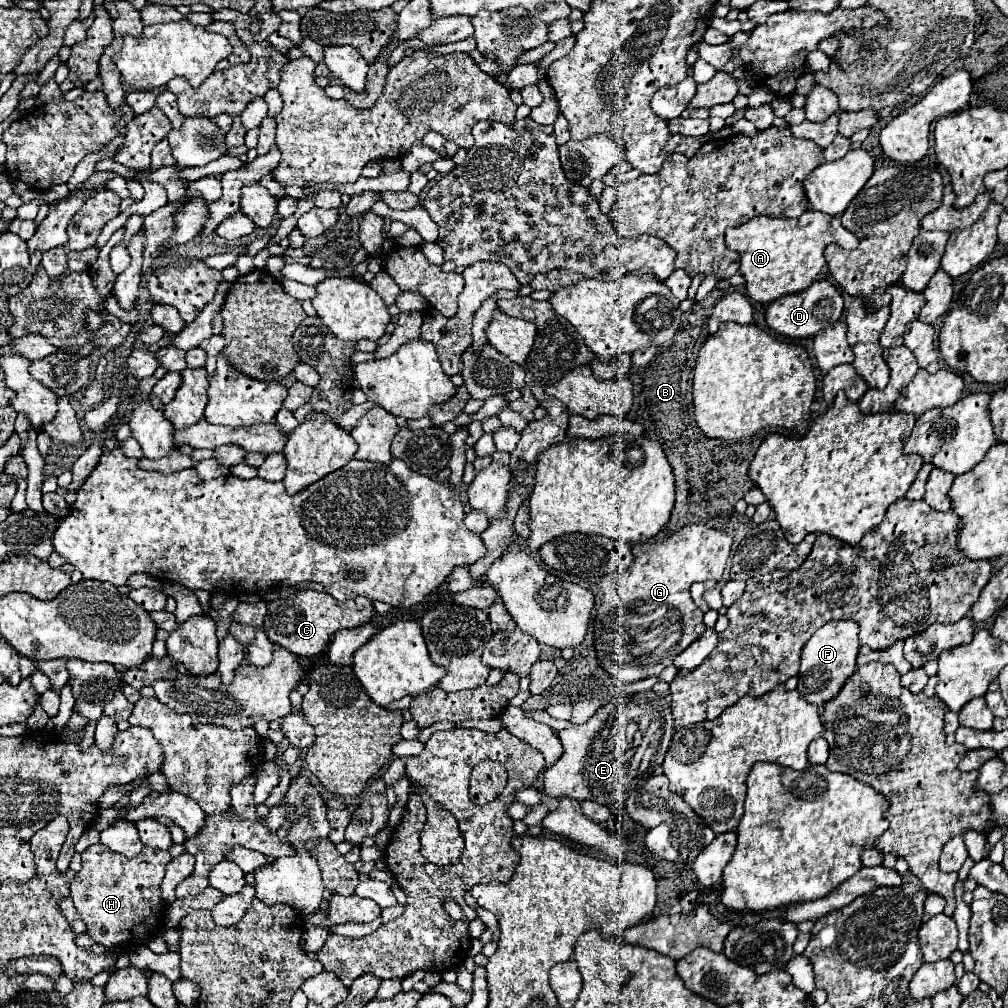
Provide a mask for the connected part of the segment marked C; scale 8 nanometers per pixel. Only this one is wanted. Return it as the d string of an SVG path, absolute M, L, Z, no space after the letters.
M300 591L290 599L278 599L268 603L268 615L264 619L264 631L268 639L276 645L282 645L298 657L318 655L326 649L332 635L340 629L352 629L364 625L372 619L372 603L366 597L356 597L346 603L334 601L332 595L320 591Z

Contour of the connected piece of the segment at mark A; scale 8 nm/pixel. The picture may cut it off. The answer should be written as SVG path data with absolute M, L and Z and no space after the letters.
M808 209L796 219L756 217L726 231L726 245L740 253L740 273L746 279L746 291L750 299L758 303L770 303L782 295L810 287L826 265L824 249L830 243L844 249L858 247L858 239L842 227L840 217L824 215L814 209Z

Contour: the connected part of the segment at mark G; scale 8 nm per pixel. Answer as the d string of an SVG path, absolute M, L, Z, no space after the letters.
M686 525L666 539L634 545L634 563L628 569L612 571L600 583L602 599L594 619L594 647L598 651L600 665L622 683L634 683L652 675L660 675L668 665L672 665L674 657L682 653L692 641L696 641L706 629L702 623L704 611L694 605L690 597L690 585L694 581L718 581L724 573L730 547L732 537L728 533L704 525Z

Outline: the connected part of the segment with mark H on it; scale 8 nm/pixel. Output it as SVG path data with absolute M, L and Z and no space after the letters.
M100 843L82 853L82 869L70 883L70 897L86 925L86 933L98 945L130 953L140 945L146 945L154 933L164 927L166 903L160 895L160 883L170 859L172 855L168 851L150 847L142 847L138 857L128 859Z

